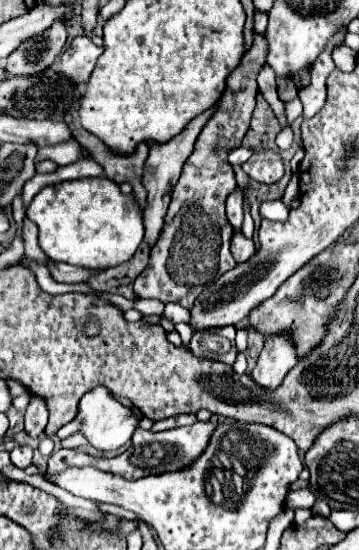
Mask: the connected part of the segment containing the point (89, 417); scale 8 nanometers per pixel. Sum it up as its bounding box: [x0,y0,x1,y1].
[57,387,141,451]

